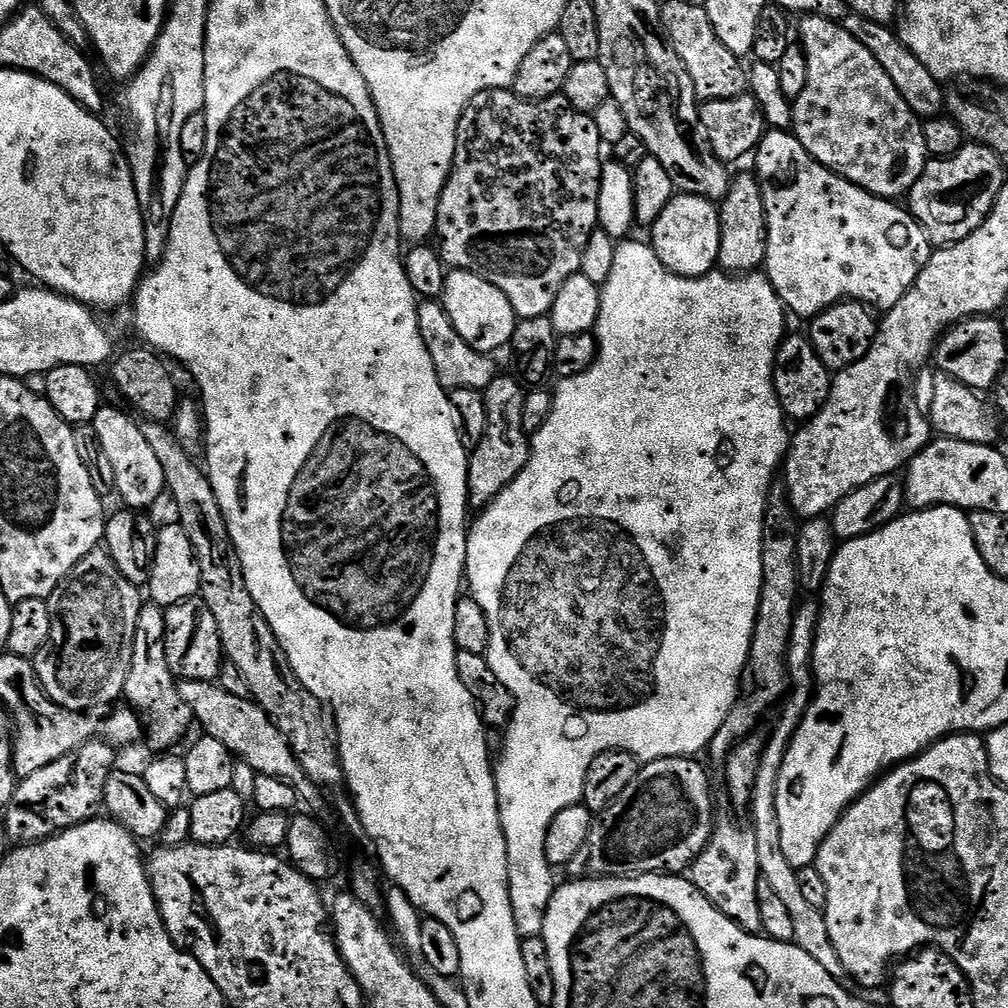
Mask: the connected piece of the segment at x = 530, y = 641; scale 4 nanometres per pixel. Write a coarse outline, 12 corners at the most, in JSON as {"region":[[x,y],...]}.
{"region":[[617,243],[468,533],[525,939],[592,760],[740,697],[790,316]]}

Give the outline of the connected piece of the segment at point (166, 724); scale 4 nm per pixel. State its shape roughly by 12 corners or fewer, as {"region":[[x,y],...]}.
{"region":[[145,603],[123,699],[164,754],[191,728],[166,662],[165,609]]}

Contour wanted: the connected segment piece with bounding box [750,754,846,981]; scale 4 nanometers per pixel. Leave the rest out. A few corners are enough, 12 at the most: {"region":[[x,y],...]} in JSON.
{"region":[[783,755],[761,763],[750,826],[760,875],[794,918],[794,943],[826,974],[846,973],[824,910],[802,894],[782,852],[778,778]]}

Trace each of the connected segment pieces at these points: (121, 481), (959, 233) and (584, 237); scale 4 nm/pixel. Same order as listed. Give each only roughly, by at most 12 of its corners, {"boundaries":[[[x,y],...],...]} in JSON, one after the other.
{"boundaries":[[[122,409],[91,423],[114,466],[116,496],[148,510],[166,485],[162,462]],[[986,146],[929,159],[906,197],[936,246],[992,212],[1006,166]],[[479,92],[438,251],[549,315],[597,231],[602,141],[562,94]]]}

